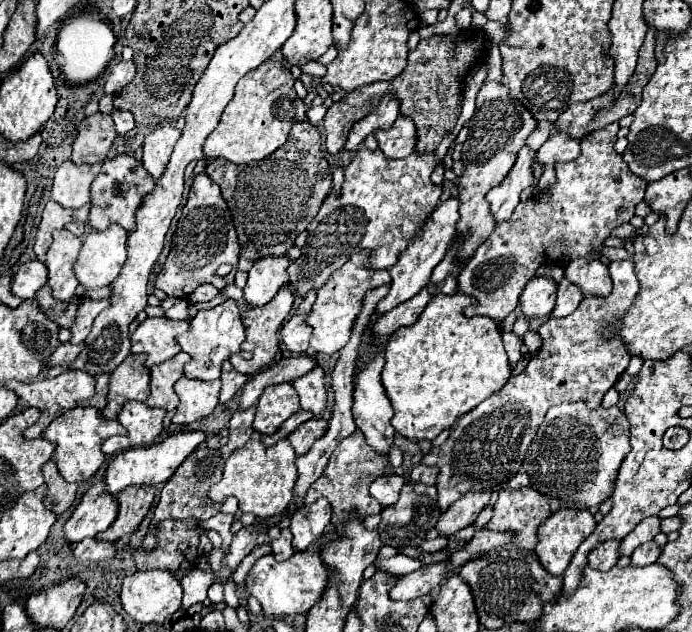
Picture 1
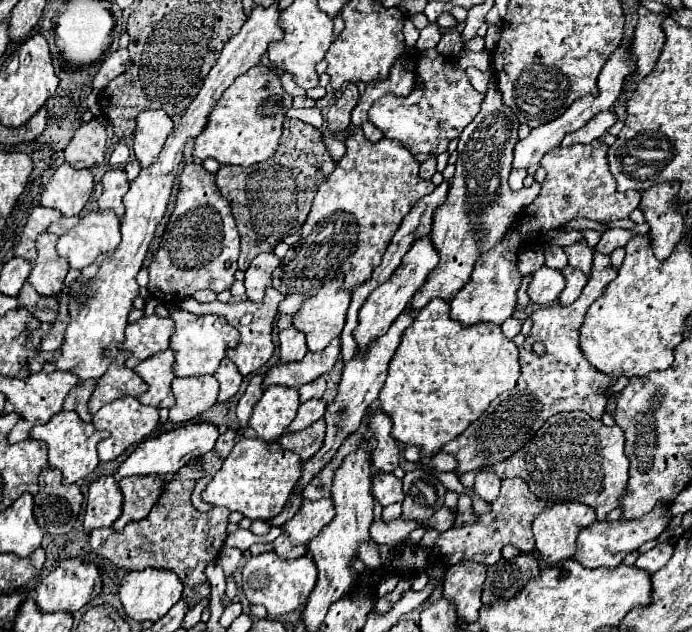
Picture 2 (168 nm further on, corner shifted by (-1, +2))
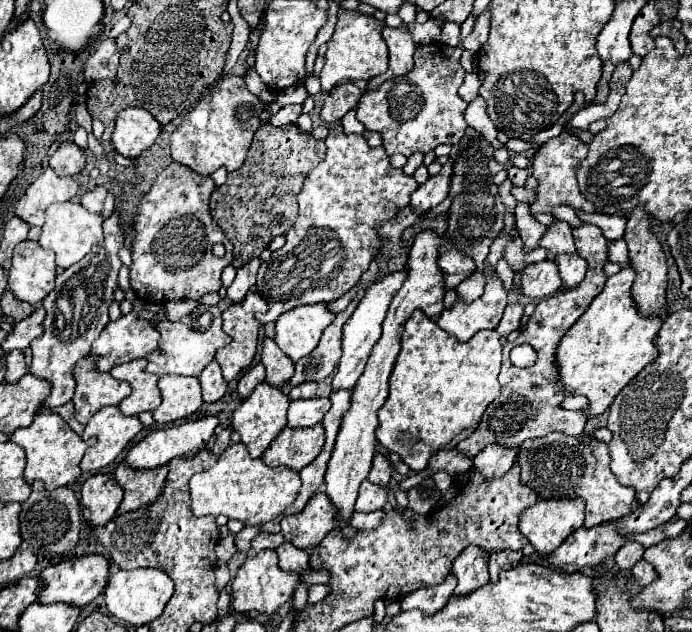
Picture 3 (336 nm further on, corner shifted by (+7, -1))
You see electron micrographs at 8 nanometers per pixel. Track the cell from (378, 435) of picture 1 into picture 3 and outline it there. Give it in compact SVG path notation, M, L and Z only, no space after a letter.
M376 454L374 462L372 462L372 470L368 474L368 480L378 486L388 486L390 476L392 476L392 464L388 462L388 458L384 454Z

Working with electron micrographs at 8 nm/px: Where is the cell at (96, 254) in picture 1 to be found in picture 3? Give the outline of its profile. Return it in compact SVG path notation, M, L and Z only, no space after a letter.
M62 202L62 204L50 204L46 208L46 224L42 226L40 234L40 246L50 248L56 254L56 264L60 268L70 268L72 264L80 262L90 248L100 242L102 238L102 216L92 214L84 210L78 202Z

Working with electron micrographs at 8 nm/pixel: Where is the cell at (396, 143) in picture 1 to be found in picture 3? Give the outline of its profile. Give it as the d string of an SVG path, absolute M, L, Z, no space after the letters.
M442 42L416 46L414 68L408 74L394 76L380 88L362 94L356 108L356 118L366 126L366 130L382 136L382 146L388 154L426 154L438 144L454 146L464 136L464 110L468 104L458 96L458 88L466 76L460 66L460 56L462 48L452 48Z

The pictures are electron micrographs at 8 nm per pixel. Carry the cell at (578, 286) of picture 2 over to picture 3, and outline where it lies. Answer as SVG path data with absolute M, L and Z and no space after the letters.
M576 252L574 254L560 254L560 258L556 258L560 276L564 280L564 288L572 288L578 286L586 274L586 262L584 258L580 258Z

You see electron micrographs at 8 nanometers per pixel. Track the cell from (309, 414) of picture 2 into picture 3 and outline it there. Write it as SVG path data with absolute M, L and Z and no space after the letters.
M314 396L308 400L292 400L288 408L288 426L290 428L314 426L324 418L328 410L330 410L330 398Z

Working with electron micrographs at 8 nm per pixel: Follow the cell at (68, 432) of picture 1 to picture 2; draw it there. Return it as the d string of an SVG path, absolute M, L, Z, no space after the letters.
M60 411L42 427L32 427L32 439L42 439L48 443L48 463L62 471L62 483L70 485L80 479L86 479L96 465L100 463L96 445L108 437L108 431L98 431L92 423L84 423L76 411Z

